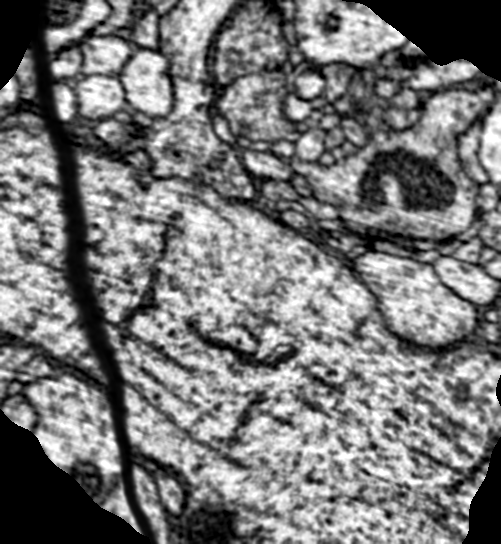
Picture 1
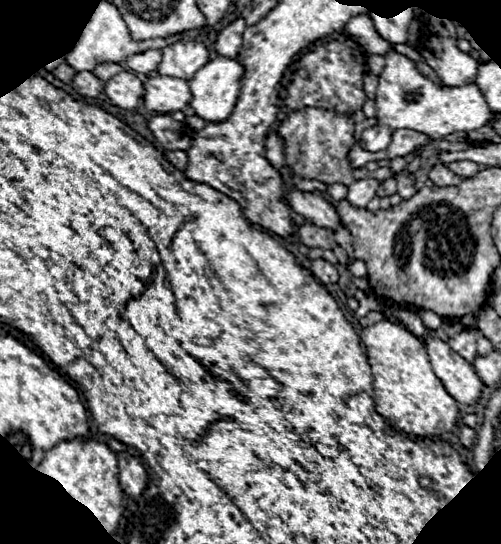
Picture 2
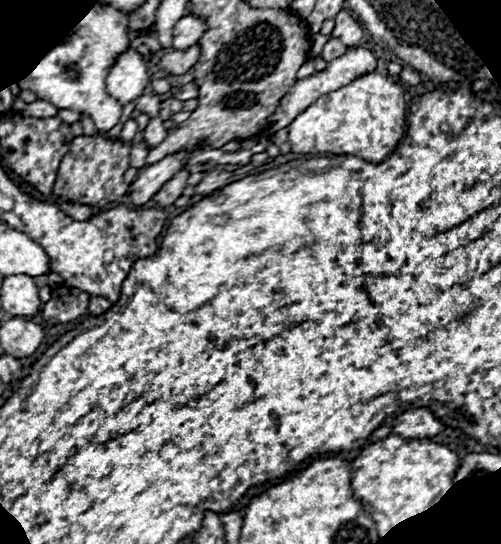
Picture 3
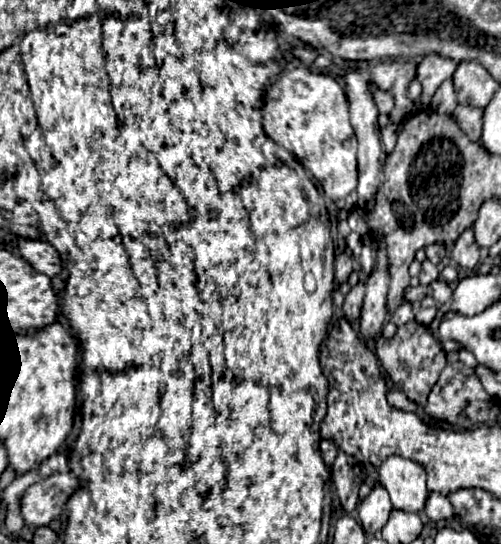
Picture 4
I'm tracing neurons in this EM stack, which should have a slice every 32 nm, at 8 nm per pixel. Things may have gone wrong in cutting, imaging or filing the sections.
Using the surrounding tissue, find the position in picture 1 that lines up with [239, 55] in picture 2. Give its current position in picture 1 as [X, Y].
[161, 43]

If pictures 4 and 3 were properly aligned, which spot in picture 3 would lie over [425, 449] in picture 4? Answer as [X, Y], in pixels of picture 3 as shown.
[14, 210]

